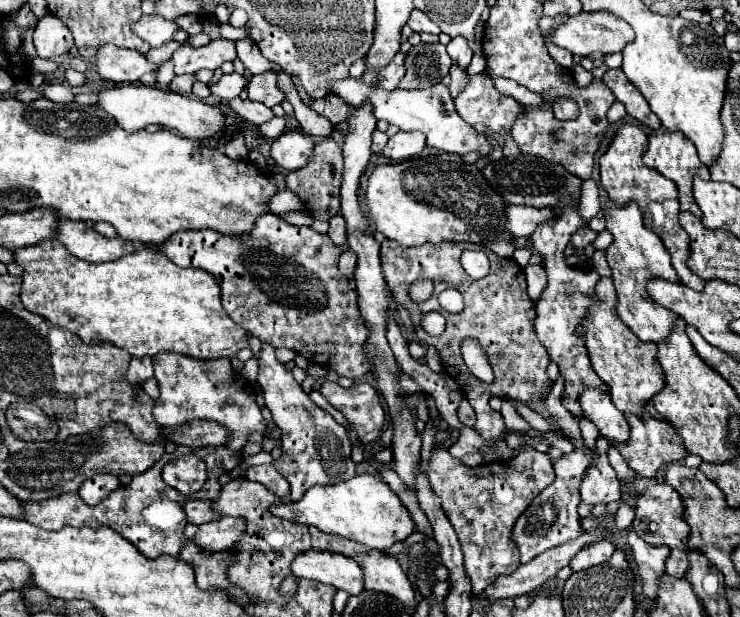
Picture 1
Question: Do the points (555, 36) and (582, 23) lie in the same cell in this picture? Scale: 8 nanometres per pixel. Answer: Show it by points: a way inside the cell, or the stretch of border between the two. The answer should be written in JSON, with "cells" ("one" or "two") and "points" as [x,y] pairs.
{"cells":"one","points":[[568,29]]}

